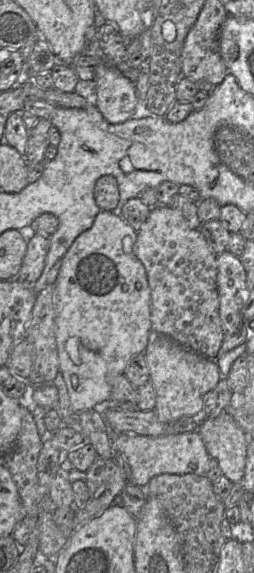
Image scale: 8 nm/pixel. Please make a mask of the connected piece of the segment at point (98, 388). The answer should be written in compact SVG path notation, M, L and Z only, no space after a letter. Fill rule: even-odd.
M101 210L90 229L80 234L70 246L61 260L61 267L54 283L55 286L55 339L58 351L59 371L66 383L71 405L76 412L92 409L98 403L108 400L112 387L113 379L118 375L124 374L127 363L131 358L144 353L148 344L151 332L151 293L147 280L147 274L141 261L134 252L137 240L137 232L121 217L110 211ZM72 375L77 375L78 386L74 387L71 382Z

